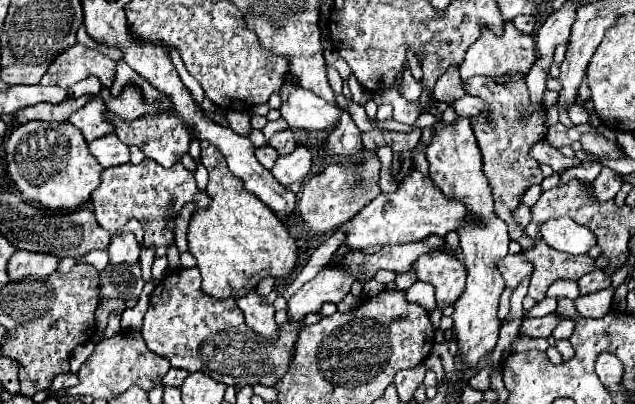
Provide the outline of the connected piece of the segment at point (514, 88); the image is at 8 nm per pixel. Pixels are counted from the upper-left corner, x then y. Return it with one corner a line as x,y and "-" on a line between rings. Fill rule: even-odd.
514,76
510,78
504,86
488,80
488,78
470,78
470,82
464,82
464,88
472,96
482,96
486,100
488,110
482,112
480,116
470,118
472,130
476,134
480,152
484,156
484,166
482,172
486,174
490,186
492,186
492,196
494,196
494,212
508,224
509,236
512,241
518,242
523,250
532,248
534,241
524,234
524,228
512,220
512,210
518,208
518,196
544,180
542,170
538,162
528,156
528,150
534,142
542,140
546,136
546,126
544,126
544,114
534,112
528,116
526,122
520,122
520,116
526,114
528,106
528,90
524,84
524,76

